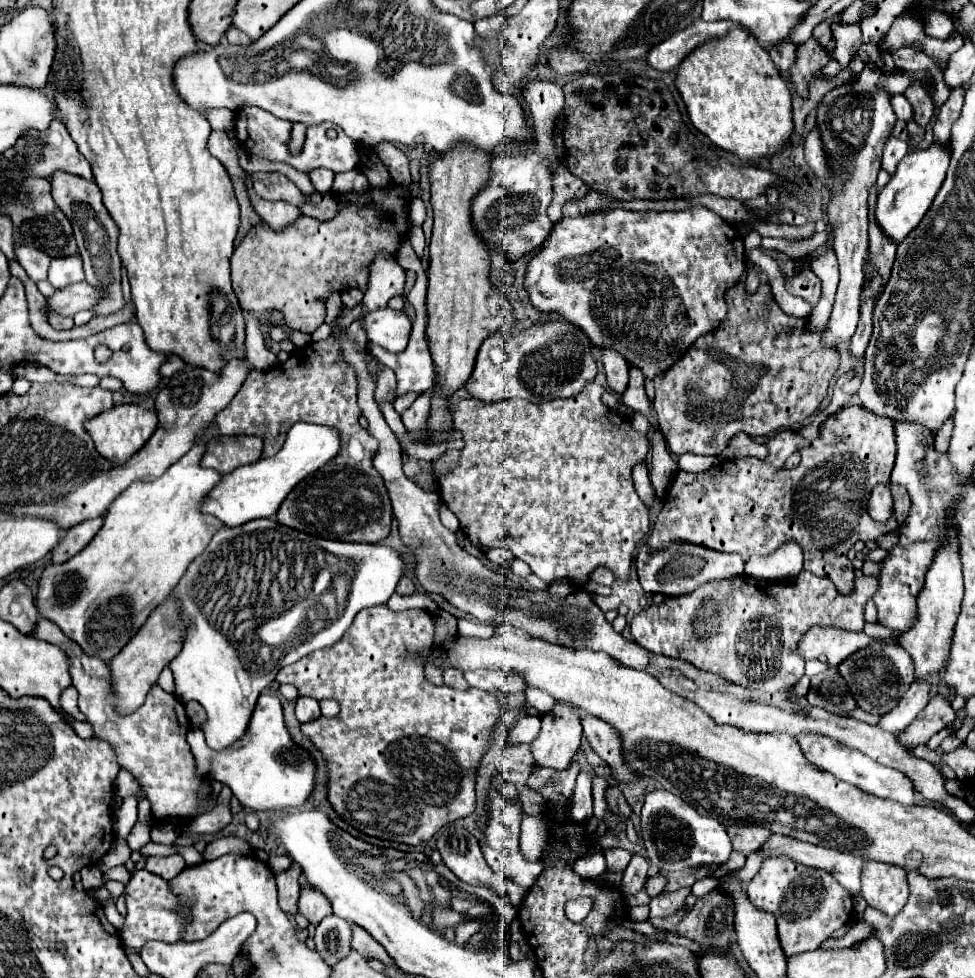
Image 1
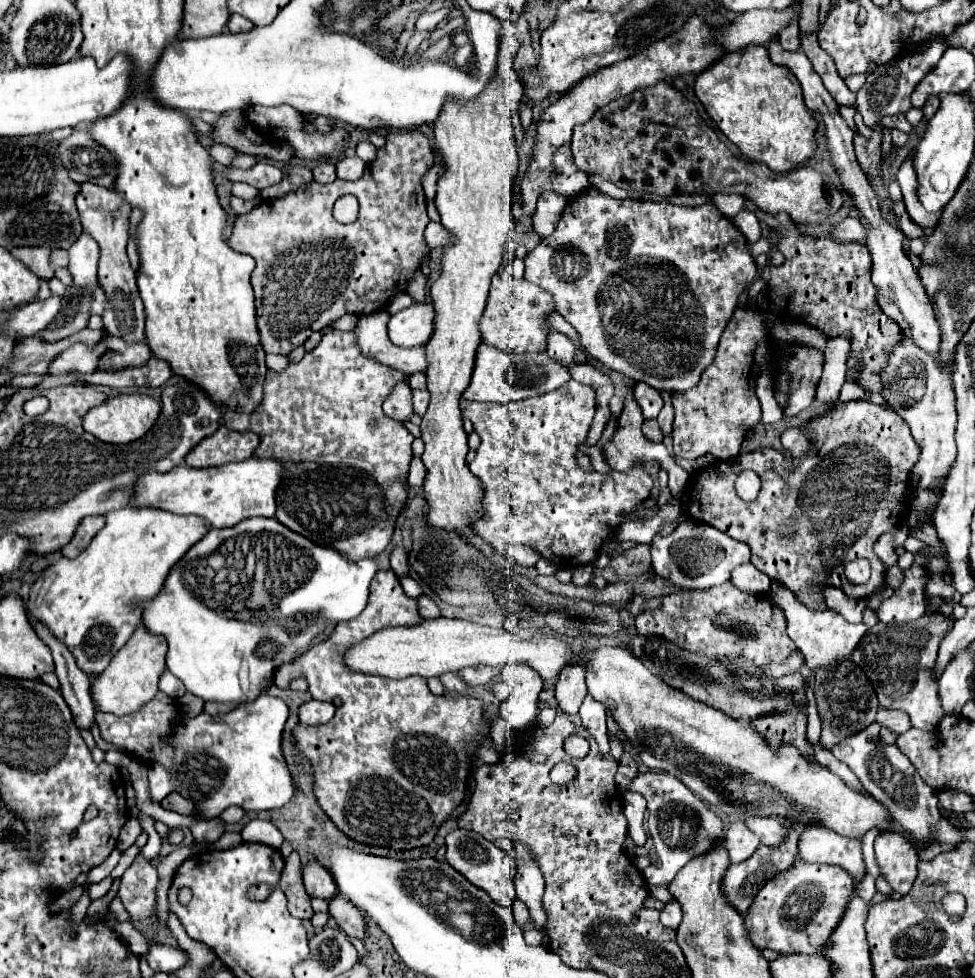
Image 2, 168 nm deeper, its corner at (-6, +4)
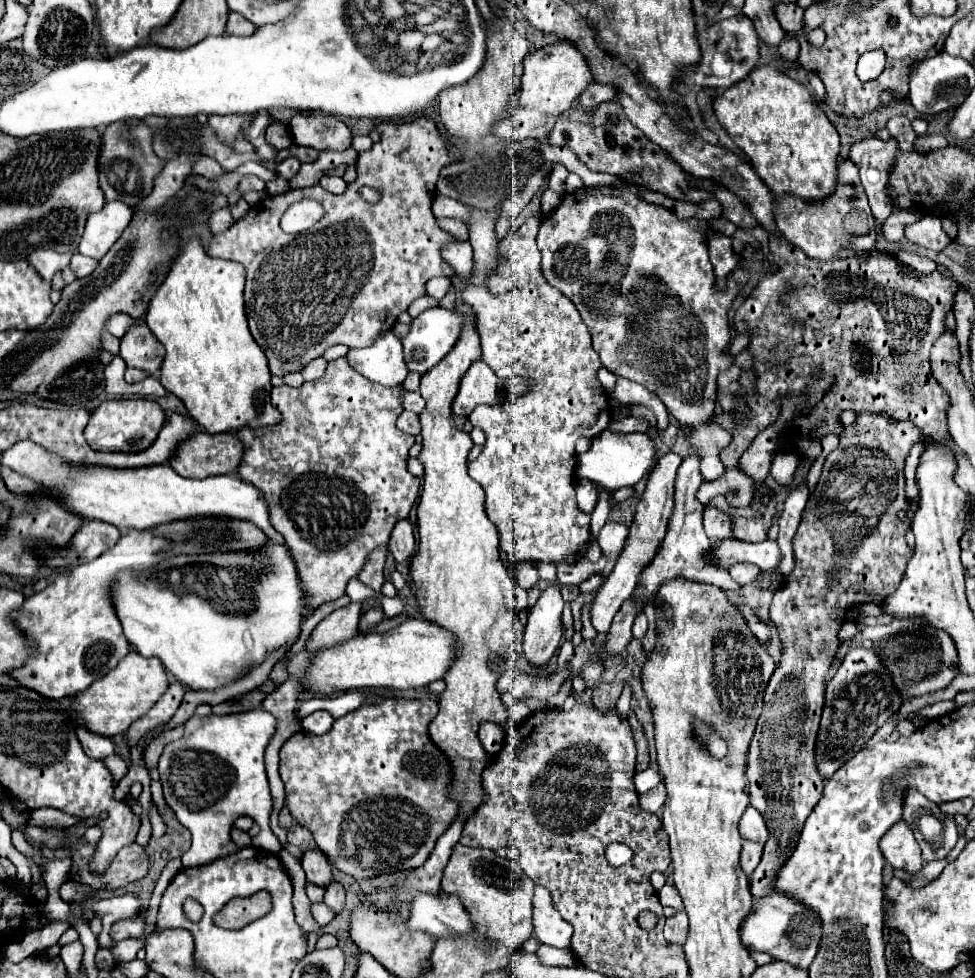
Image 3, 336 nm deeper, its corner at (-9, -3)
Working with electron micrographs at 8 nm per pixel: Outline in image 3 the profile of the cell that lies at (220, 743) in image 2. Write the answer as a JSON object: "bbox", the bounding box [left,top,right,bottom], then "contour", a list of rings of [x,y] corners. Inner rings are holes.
{"bbox":[159,708,281,868],"contour":[[[261,708],[227,716],[195,716],[185,722],[185,734],[165,746],[159,758],[163,798],[175,812],[175,818],[191,832],[193,840],[199,842],[199,846],[191,846],[183,854],[185,868],[235,854],[239,848],[229,846],[233,846],[231,828],[239,816],[249,816],[261,826],[253,846],[273,854],[281,850],[279,840],[269,828],[273,798],[263,764],[263,752],[275,732],[275,724],[275,718]]]}

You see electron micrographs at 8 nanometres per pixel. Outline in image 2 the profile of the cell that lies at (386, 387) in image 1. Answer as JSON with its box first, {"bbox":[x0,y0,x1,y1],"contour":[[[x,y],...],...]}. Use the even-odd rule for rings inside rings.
{"bbox":[382,381,414,421],"contour":[[[408,381],[398,383],[398,387],[394,387],[394,391],[384,399],[382,407],[390,419],[408,421],[408,417],[414,413],[412,411],[412,389]]]}

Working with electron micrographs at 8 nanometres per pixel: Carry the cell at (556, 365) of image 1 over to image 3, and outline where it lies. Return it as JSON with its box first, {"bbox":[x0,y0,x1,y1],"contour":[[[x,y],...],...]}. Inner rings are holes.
{"bbox":[451,360,529,416],"contour":[[[479,360],[463,374],[451,410],[457,416],[469,416],[481,404],[505,404],[527,390],[529,384],[525,378],[499,378],[483,360]]]}

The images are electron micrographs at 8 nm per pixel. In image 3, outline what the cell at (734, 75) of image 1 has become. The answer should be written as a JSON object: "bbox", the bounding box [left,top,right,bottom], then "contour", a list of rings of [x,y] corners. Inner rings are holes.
{"bbox":[713,66,841,202],"contour":[[[757,66],[743,82],[727,88],[713,106],[721,126],[751,158],[753,170],[775,196],[789,194],[801,198],[803,202],[821,202],[829,198],[829,194],[833,194],[837,186],[837,166],[841,150],[839,134],[803,84],[795,82],[773,66]]]}

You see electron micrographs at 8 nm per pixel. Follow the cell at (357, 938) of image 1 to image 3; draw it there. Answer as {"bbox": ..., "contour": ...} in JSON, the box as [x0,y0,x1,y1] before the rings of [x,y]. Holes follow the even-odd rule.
{"bbox":[323,882,345,912],"contour":[[[331,882],[327,888],[325,888],[325,900],[323,900],[329,908],[333,908],[335,912],[341,912],[343,906],[345,906],[345,888],[339,884],[339,882]]]}

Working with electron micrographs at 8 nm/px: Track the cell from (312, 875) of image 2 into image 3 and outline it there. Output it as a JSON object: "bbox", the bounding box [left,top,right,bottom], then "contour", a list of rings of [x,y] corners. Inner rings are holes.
{"bbox":[301,850,333,886],"contour":[[[307,850],[303,852],[303,862],[301,862],[305,874],[307,874],[307,880],[317,884],[317,886],[327,886],[331,880],[333,880],[333,874],[331,874],[331,866],[329,866],[329,860],[327,856],[321,852],[321,850]]]}

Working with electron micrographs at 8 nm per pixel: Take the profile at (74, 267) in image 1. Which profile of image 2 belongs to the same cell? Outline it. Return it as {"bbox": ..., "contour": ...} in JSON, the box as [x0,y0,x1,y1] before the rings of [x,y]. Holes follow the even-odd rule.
{"bbox":[68,233,104,315],"contour":[[[82,233],[80,239],[68,249],[68,271],[76,287],[84,289],[90,295],[90,311],[100,315],[104,311],[104,291],[98,285],[98,257],[100,249],[98,243]]]}

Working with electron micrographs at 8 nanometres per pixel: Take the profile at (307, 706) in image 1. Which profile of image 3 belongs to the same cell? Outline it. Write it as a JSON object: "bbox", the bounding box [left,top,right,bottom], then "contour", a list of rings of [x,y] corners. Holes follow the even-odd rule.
{"bbox":[301,710,335,734],"contour":[[[319,710],[319,712],[313,712],[307,718],[303,718],[301,728],[311,734],[325,734],[331,730],[333,722],[335,722],[335,718],[327,710]]]}

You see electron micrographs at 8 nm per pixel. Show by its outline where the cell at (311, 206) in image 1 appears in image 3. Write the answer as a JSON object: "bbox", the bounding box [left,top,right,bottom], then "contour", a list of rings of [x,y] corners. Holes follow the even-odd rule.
{"bbox":[277,156,301,180],"contour":[[[289,156],[281,164],[277,164],[277,174],[287,178],[287,180],[291,180],[299,172],[299,166],[301,166],[301,162],[295,156]]]}

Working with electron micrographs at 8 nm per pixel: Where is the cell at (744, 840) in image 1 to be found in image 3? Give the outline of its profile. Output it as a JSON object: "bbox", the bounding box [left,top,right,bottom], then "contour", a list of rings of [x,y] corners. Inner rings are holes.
{"bbox":[741,840,763,876],"contour":[[[743,840],[743,850],[741,850],[741,868],[743,872],[749,876],[753,874],[753,870],[757,868],[759,860],[761,860],[761,854],[763,854],[763,846],[759,842],[749,842],[749,840]]]}

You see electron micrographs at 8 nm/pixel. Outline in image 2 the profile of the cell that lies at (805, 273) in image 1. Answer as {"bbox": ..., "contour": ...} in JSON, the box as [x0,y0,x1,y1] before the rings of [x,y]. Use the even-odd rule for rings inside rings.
{"bbox":[760,213,900,391],"contour":[[[784,213],[760,215],[760,219],[766,221],[768,227],[778,229],[782,239],[782,243],[778,243],[778,251],[782,251],[786,257],[784,265],[766,266],[761,274],[770,289],[772,301],[790,319],[818,327],[828,337],[838,335],[842,329],[850,329],[852,353],[848,359],[848,375],[862,383],[862,387],[868,391],[882,391],[878,371],[886,365],[886,351],[898,341],[900,327],[896,321],[882,315],[874,299],[874,287],[870,281],[872,261],[866,245],[858,241],[838,243],[826,237],[814,239],[800,235],[790,225],[790,217]]]}

